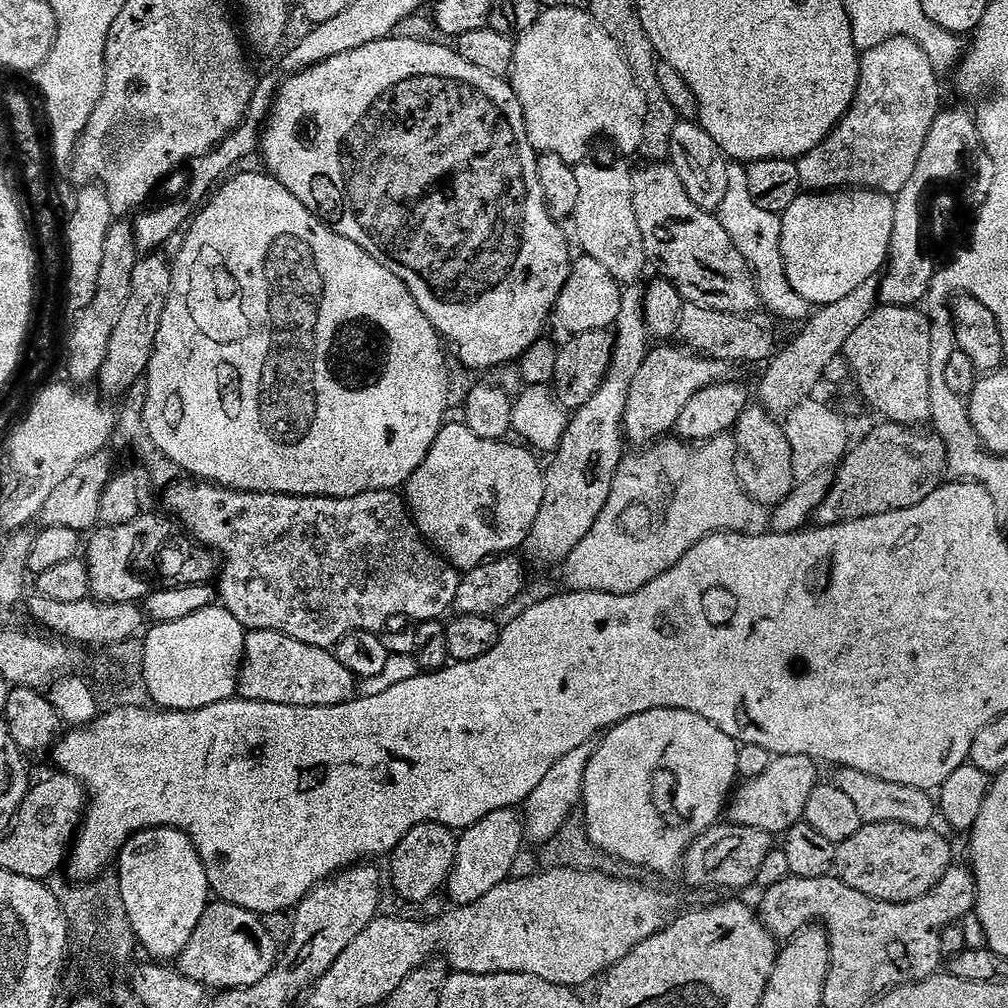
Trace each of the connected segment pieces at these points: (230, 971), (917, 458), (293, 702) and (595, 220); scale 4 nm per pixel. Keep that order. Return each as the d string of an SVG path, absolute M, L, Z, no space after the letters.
M209 903L197 929L178 957L178 970L186 978L204 985L208 990L249 988L270 974L278 959L278 948L255 912L233 904Z
M880 422L873 432L868 432L860 440L860 445L853 447L835 469L835 480L825 501L818 506L814 520L819 527L845 524L851 520L870 518L878 514L890 514L894 510L910 510L918 502L926 502L934 490L938 490L946 480L948 470L947 446L935 431L929 432L923 427L911 428L905 424Z
M252 630L244 638L244 662L240 670L238 696L286 706L334 706L353 699L358 678L329 649L298 642L274 630Z
M585 162L575 167L578 183L578 201L572 223L576 228L575 239L579 240L583 255L602 262L606 270L621 285L639 281L644 267L650 264L648 248L644 244L637 212L633 206L634 174L624 164L598 166Z

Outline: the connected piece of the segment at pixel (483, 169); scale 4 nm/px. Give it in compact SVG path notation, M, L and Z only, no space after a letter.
M389 38L386 40L375 40L366 46L358 46L358 50L350 50L346 54L338 54L334 58L330 58L321 64L315 64L313 68L308 68L304 72L297 72L289 75L288 80L279 85L278 95L273 103L272 111L266 121L266 127L262 132L262 152L264 148L264 160L268 163L267 171L276 177L277 182L290 190L290 194L294 194L294 198L298 198L307 208L315 211L316 215L329 225L338 234L342 234L346 238L350 238L350 242L354 242L358 246L362 246L362 250L366 250L366 254L370 254L378 262L382 262L390 269L391 272L410 290L410 294L414 298L414 302L418 302L418 306L425 314L428 315L428 321L435 326L437 332L449 345L460 351L460 360L468 368L500 368L503 364L519 361L520 355L530 348L535 340L541 339L545 335L544 323L550 320L553 315L558 298L562 294L562 290L566 286L569 274L572 273L574 257L568 252L569 237L564 236L564 232L559 228L557 217L552 216L548 212L548 207L544 201L542 194L542 182L538 178L538 153L533 148L530 138L528 137L528 127L524 121L524 108L520 105L520 99L516 97L516 92L512 89L511 83L505 77L495 76L489 72L480 72L478 66L474 66L470 62L466 62L466 58L462 58L459 51L455 47L447 48L444 44L427 44L424 40L396 40L397 38Z

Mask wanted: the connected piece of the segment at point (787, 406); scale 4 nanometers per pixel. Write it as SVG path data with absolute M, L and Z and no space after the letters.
M870 279L862 282L862 286L858 286L858 290L854 290L854 294L846 294L846 298L838 298L838 302L830 302L817 307L812 315L803 321L801 328L804 329L785 348L783 345L776 355L767 361L766 367L763 369L763 371L765 370L764 377L760 380L759 403L762 407L777 418L784 418L787 417L788 413L793 412L803 400L809 399L815 393L812 391L819 386L820 379L823 376L825 379L834 358L843 353L846 341L850 339L850 334L854 334L854 330L858 330L858 326L862 326L862 322L866 322L866 318L870 318L870 314L876 311L879 299L880 285L875 279Z

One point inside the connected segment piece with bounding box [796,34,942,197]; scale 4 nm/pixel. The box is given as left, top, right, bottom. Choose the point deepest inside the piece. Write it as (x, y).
(877, 143)

